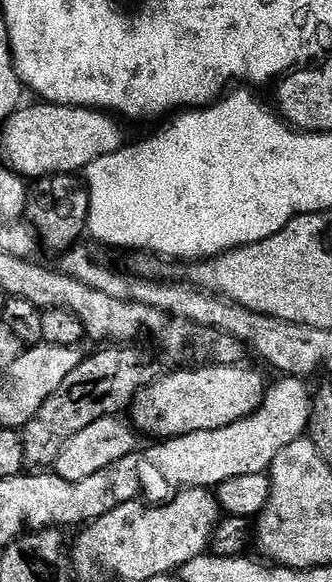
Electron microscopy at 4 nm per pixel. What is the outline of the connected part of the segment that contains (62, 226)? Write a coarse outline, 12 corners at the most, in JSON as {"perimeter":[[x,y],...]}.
{"perimeter":[[54,173],[27,190],[26,220],[44,250],[84,240],[89,191]]}

